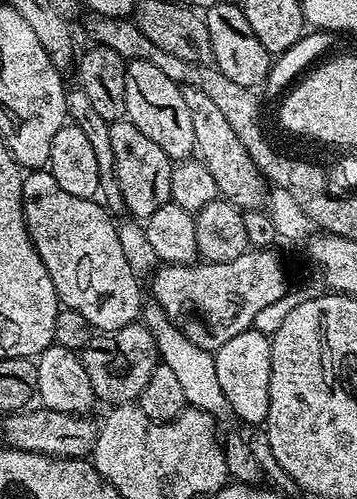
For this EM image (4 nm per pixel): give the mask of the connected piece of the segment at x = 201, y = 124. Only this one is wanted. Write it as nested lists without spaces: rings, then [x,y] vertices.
[[[185,85],[182,100],[186,100],[186,109],[190,111],[190,120],[194,124],[195,153],[206,164],[206,168],[210,168],[210,174],[218,183],[221,197],[243,211],[263,209],[269,200],[269,183],[252,162],[218,105],[197,86]]]

